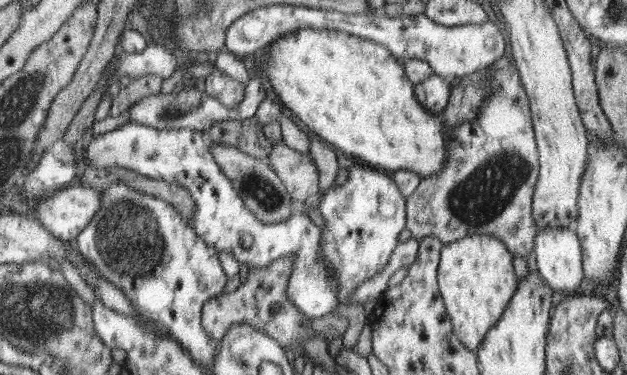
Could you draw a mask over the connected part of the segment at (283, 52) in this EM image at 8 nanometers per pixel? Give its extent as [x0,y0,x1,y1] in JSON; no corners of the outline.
[264,28,492,179]

